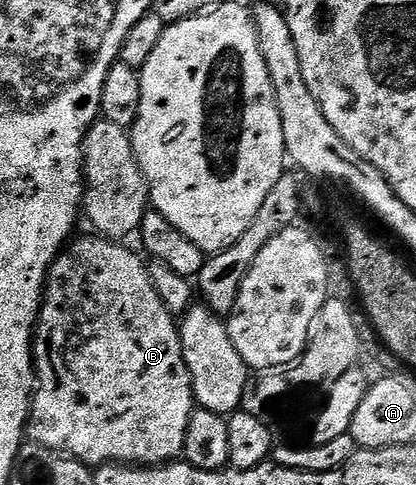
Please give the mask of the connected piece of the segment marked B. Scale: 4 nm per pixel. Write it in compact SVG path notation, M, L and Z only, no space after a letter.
M100 235L92 236L81 238L78 236L68 248L58 253L53 266L49 268L49 277L45 280L45 296L41 303L41 311L37 314L33 338L35 388L33 407L29 411L27 437L32 444L55 449L58 453L73 457L90 467L114 463L130 467L168 465L169 462L178 460L185 452L185 432L195 408L193 376L187 371L187 363L183 359L181 330L178 322L167 311L167 307L163 307L159 295L155 295L155 287L149 278L146 262L144 260L141 262L131 250L124 249L121 246L124 244L116 240L106 239Z

